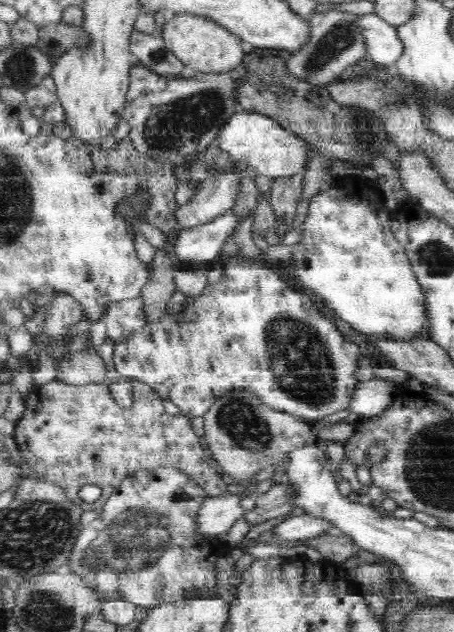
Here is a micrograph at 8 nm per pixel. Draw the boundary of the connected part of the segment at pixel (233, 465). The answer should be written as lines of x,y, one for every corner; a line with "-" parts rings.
230,389
212,403
207,414
204,414
204,439
207,441
209,450
212,451
216,466
227,475
231,474
236,483
253,478
257,472
265,470
268,466
281,463
292,450
311,442
318,442
317,437
311,431
311,426
307,424
307,420
272,409
249,389

